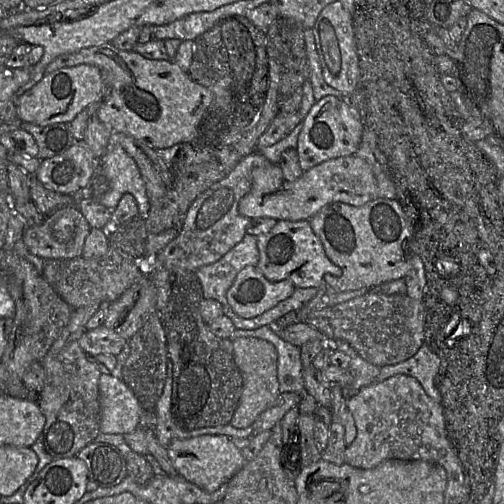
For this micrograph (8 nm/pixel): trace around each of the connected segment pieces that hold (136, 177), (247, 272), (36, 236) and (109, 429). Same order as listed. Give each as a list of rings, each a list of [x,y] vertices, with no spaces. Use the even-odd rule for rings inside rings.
[[[114,140],[108,145],[103,157],[97,160],[97,173],[103,174],[109,184],[108,191],[97,199],[102,205],[114,210],[125,194],[131,194],[136,200],[139,216],[145,220],[150,208],[145,182],[135,160]]]
[[[257,265],[244,267],[227,292],[232,310],[242,318],[254,318],[289,298],[295,291],[289,280],[268,280]]]
[[[68,205],[63,208],[55,210],[50,215],[46,216],[44,222],[39,226],[28,227],[22,237],[22,240],[28,251],[43,260],[52,259],[73,259],[82,256],[85,240],[91,230],[85,216],[80,212],[77,205]],[[60,217],[68,217],[72,219],[75,224],[74,237],[70,242],[61,243],[52,236],[52,225]]]
[[[101,373],[99,403],[100,433],[124,435],[138,428],[143,409],[122,379]]]

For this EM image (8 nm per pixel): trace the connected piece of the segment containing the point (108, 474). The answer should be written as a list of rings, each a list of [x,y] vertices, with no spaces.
[[[90,443],[76,456],[87,466],[88,479],[98,487],[111,487],[127,476],[126,462],[122,453],[107,443]]]

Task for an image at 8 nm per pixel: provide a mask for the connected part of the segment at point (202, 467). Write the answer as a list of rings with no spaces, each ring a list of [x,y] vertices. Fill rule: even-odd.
[[[226,435],[176,438],[166,450],[178,474],[209,493],[227,483],[247,462],[242,450]]]

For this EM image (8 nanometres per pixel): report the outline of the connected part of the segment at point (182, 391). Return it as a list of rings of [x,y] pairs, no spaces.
[[[196,271],[178,272],[172,281],[168,305],[161,314],[168,358],[173,362],[171,416],[179,428],[187,431],[231,423],[243,390],[243,378],[234,361],[232,340],[220,338],[210,330],[200,312],[203,299],[203,289]]]

